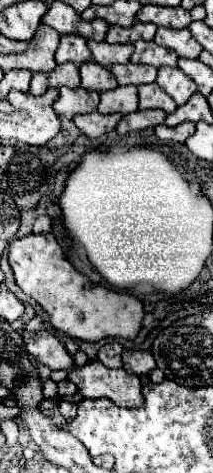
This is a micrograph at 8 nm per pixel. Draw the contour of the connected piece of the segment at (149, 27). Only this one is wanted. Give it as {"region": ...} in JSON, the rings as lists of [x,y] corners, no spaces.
{"region":[[[139,21],[133,23],[131,27],[115,27],[115,25],[111,25],[109,31],[107,31],[105,41],[109,41],[109,43],[135,43],[139,39],[151,41],[155,31],[157,31],[157,25],[139,23]]]}

